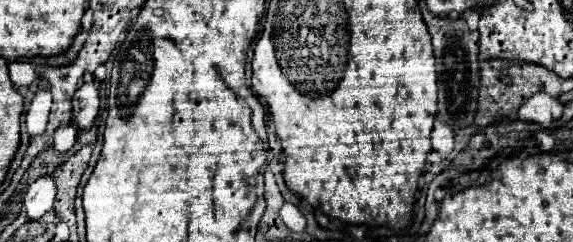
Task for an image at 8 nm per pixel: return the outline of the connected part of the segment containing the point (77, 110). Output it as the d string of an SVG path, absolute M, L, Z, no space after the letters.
M91 78L79 86L73 96L73 124L79 130L93 126L93 120L99 112L99 84Z

